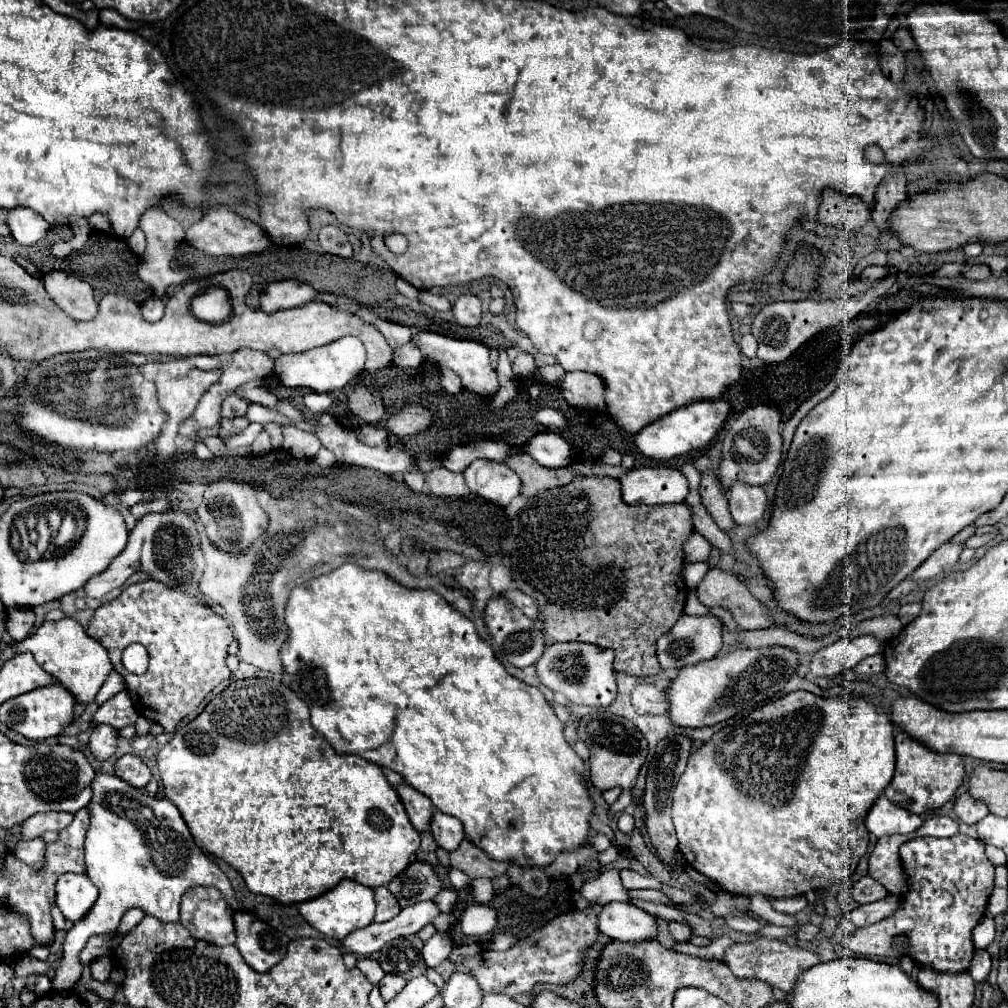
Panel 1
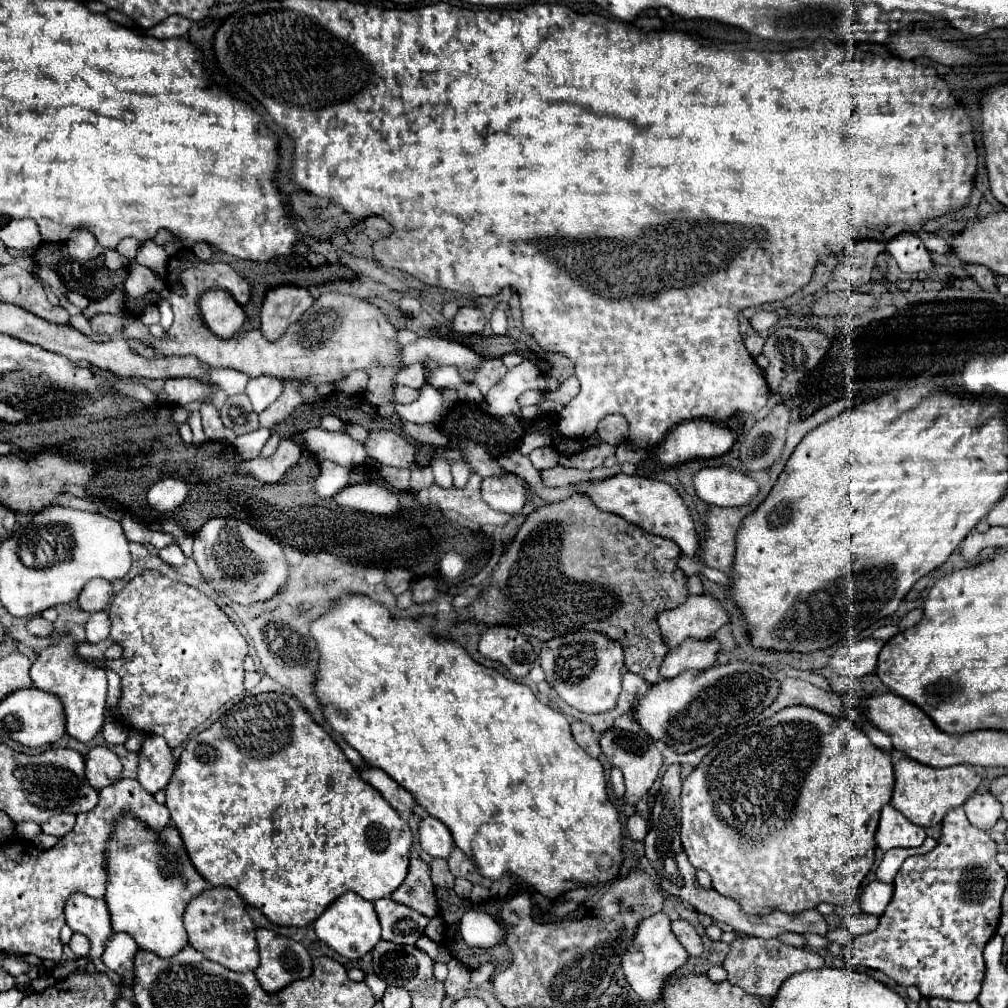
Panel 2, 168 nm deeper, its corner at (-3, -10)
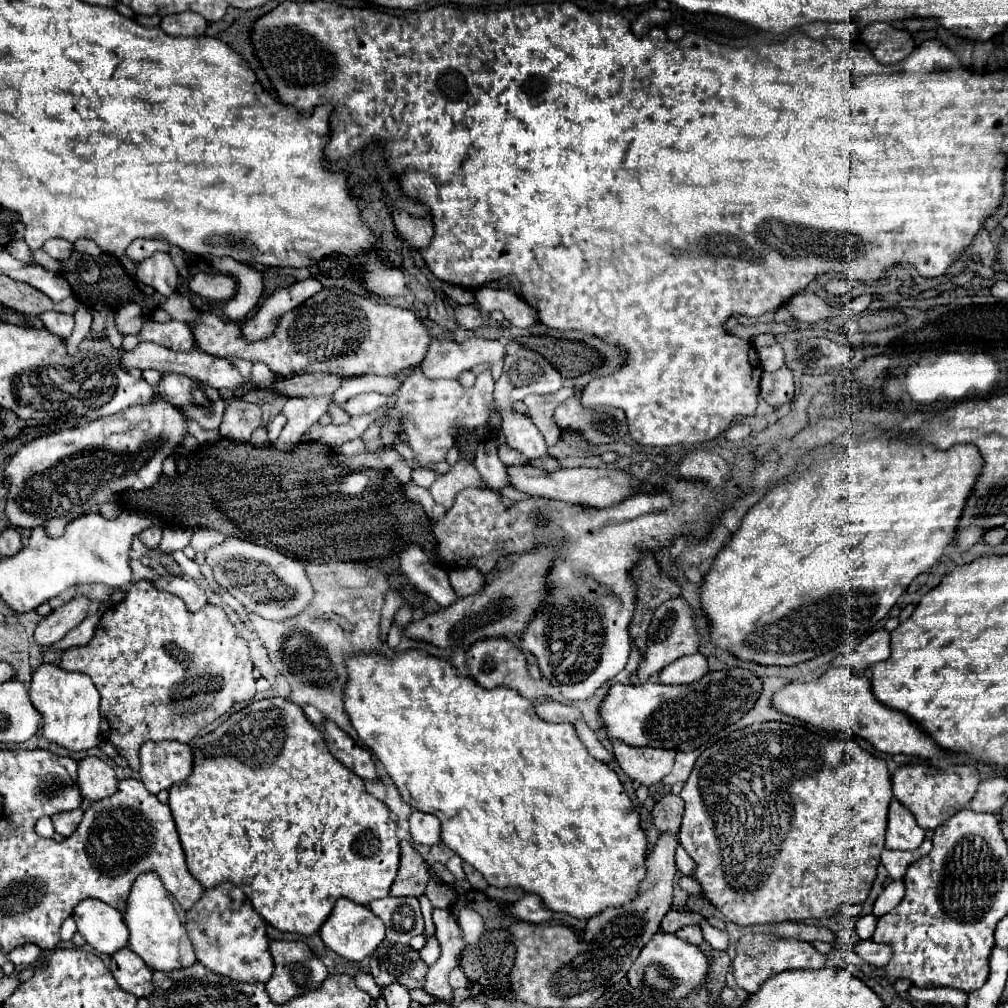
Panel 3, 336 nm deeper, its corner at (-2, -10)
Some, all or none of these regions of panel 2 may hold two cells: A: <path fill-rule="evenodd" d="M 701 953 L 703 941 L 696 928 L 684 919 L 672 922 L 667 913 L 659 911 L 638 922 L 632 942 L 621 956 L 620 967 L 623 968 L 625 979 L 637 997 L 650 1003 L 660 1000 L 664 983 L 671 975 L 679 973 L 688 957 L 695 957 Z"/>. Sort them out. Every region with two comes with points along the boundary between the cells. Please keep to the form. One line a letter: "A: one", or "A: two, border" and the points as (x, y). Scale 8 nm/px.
A: two, border (672, 922), (670, 925), (672, 933), (689, 956)

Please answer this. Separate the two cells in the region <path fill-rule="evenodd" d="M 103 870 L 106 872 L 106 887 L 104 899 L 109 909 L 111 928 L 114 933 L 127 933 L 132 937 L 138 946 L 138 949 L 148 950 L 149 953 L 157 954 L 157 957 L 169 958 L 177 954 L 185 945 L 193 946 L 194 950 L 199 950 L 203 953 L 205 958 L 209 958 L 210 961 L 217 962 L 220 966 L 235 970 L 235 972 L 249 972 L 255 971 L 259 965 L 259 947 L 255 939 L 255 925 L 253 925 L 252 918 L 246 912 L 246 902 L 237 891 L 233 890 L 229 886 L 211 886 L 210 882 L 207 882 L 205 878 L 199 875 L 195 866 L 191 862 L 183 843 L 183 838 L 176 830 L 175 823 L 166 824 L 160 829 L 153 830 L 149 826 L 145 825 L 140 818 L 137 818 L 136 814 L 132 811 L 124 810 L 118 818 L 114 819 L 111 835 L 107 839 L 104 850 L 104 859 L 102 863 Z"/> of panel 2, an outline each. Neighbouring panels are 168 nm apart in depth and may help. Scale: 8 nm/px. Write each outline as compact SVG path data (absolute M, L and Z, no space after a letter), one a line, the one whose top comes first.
M124 810L118 818L114 819L111 835L105 844L102 867L107 877L104 899L109 909L111 928L114 933L129 934L138 949L148 950L149 953L157 954L157 957L162 958L172 957L188 945L188 935L183 921L185 907L192 898L211 885L193 866L175 823L153 830L132 811Z
M210 886L195 896L185 907L184 928L188 945L199 950L205 958L235 972L255 971L259 965L259 947L255 939L255 925L246 912L246 902L229 886Z

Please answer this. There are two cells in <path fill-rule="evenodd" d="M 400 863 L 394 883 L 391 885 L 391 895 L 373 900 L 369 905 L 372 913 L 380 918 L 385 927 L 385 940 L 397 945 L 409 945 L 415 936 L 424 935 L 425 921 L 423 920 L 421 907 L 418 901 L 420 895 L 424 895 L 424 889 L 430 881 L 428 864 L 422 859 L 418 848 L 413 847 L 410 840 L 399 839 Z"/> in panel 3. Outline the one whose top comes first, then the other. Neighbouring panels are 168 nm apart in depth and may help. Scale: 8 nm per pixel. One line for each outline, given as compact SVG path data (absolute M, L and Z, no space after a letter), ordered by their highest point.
M399 839L400 846L400 863L398 867L398 873L394 883L391 885L391 896L414 896L415 898L424 895L424 889L427 883L430 881L430 873L428 872L428 864L422 859L422 856L418 848L413 847L413 843L410 840Z
M386 896L373 900L372 913L385 927L385 940L397 945L409 945L415 936L424 935L423 920L418 898L414 896Z

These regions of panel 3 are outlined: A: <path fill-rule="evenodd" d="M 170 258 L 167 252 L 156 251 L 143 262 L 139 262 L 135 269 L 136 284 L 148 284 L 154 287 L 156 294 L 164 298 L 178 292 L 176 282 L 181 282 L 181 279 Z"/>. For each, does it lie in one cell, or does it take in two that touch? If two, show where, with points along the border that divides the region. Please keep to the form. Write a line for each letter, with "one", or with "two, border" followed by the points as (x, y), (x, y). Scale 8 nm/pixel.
A: one

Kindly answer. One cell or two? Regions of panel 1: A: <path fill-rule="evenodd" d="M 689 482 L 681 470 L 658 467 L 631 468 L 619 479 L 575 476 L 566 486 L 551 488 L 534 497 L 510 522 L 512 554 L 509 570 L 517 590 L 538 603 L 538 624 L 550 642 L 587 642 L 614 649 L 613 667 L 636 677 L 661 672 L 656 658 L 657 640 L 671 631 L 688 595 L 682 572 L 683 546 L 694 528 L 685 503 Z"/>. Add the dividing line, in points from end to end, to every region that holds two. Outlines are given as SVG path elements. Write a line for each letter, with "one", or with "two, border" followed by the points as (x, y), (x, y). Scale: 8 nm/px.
A: two, border (619, 479), (618, 486), (621, 491), (621, 498), (630, 505), (684, 502)

